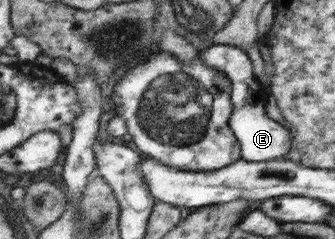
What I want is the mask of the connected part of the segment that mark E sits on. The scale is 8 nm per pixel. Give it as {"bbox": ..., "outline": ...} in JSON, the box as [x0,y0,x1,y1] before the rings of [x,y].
{"bbox":[199,45,293,162],"outline":[[[212,45],[199,52],[199,60],[205,66],[215,67],[218,72],[230,79],[232,86],[230,98],[233,103],[233,113],[229,125],[241,143],[241,159],[247,162],[261,162],[285,158],[285,155],[291,151],[293,136],[287,128],[267,115],[265,100],[267,100],[269,92],[265,92],[263,86],[259,82],[255,82],[253,66],[251,66],[249,56],[245,56],[245,52],[241,52],[239,47]]]}

